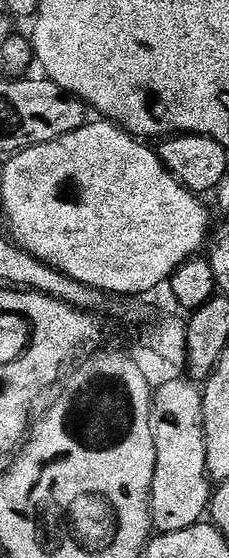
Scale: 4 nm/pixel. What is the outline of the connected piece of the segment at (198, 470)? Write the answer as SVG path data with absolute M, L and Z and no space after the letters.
M167 380L160 388L158 385L151 402L151 429L157 450L151 522L160 533L185 530L200 523L208 515L213 495L213 481L207 474L203 393L198 383L187 380Z

